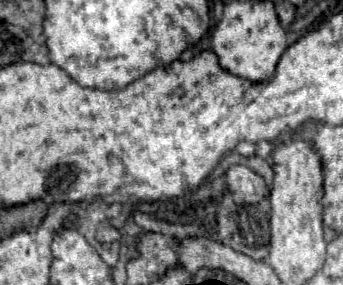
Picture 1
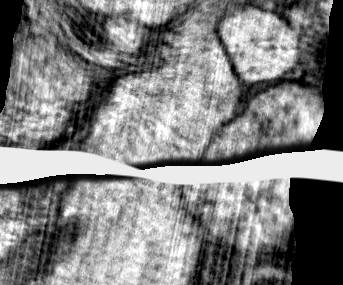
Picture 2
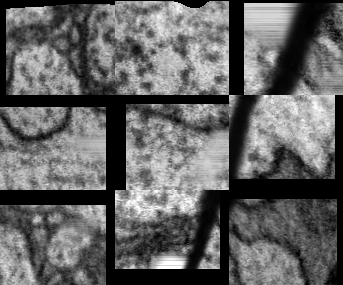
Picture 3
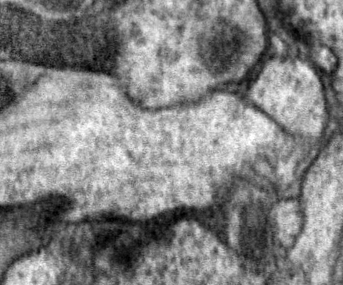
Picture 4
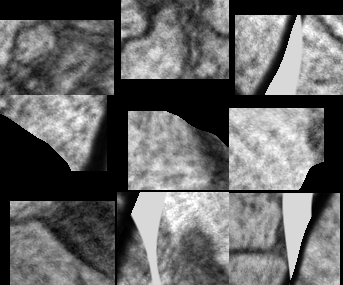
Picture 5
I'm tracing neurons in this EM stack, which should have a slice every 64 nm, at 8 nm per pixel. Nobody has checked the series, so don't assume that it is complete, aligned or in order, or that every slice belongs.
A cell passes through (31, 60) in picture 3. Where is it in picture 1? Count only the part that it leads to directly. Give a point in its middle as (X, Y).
(248, 42)

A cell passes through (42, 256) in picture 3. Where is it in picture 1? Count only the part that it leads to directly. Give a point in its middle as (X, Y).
(261, 166)

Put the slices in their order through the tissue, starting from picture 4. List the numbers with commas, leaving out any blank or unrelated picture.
4, 5, 2, 1, 3

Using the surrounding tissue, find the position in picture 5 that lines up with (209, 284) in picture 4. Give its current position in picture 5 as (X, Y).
(38, 104)

